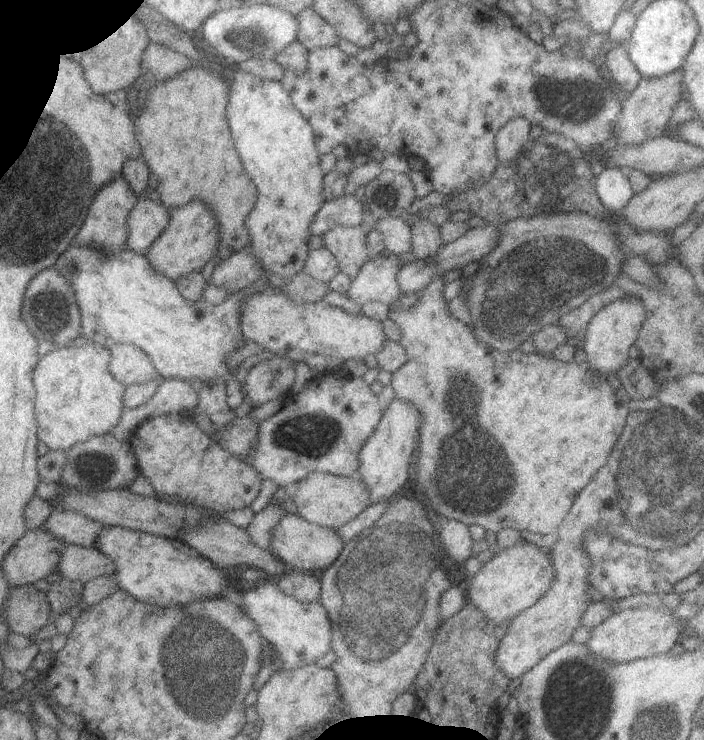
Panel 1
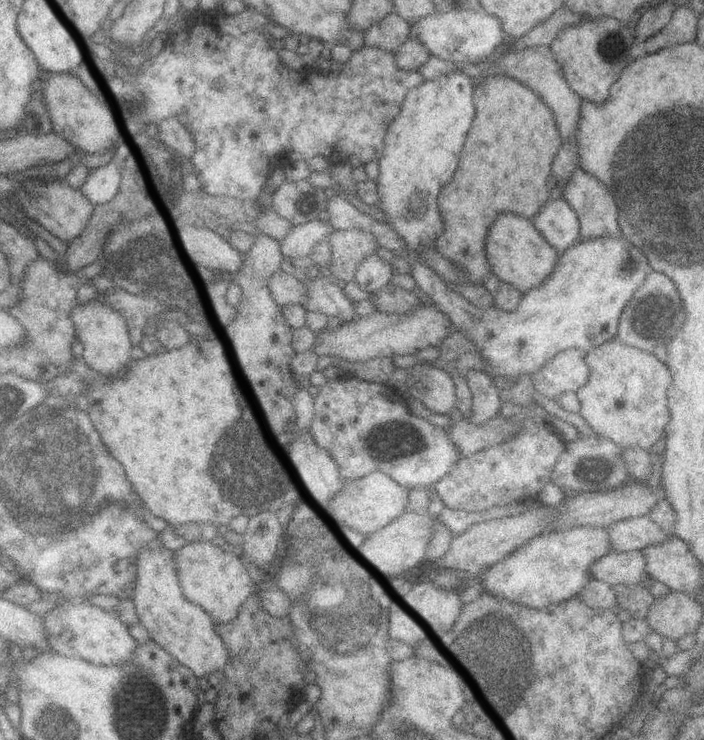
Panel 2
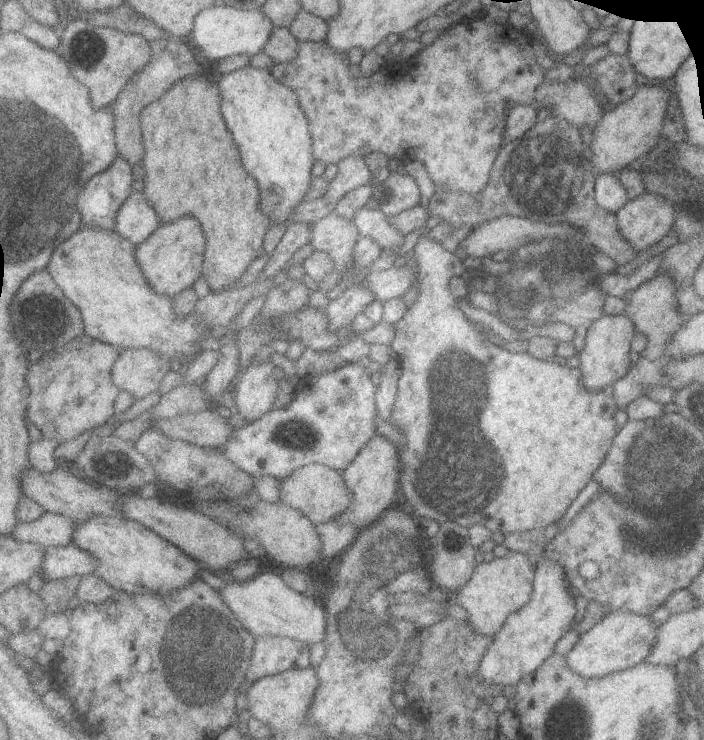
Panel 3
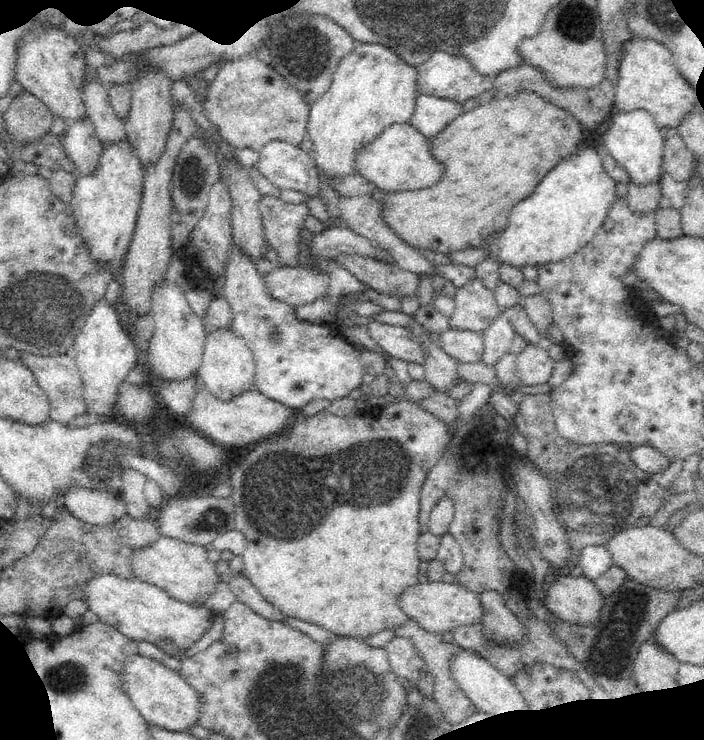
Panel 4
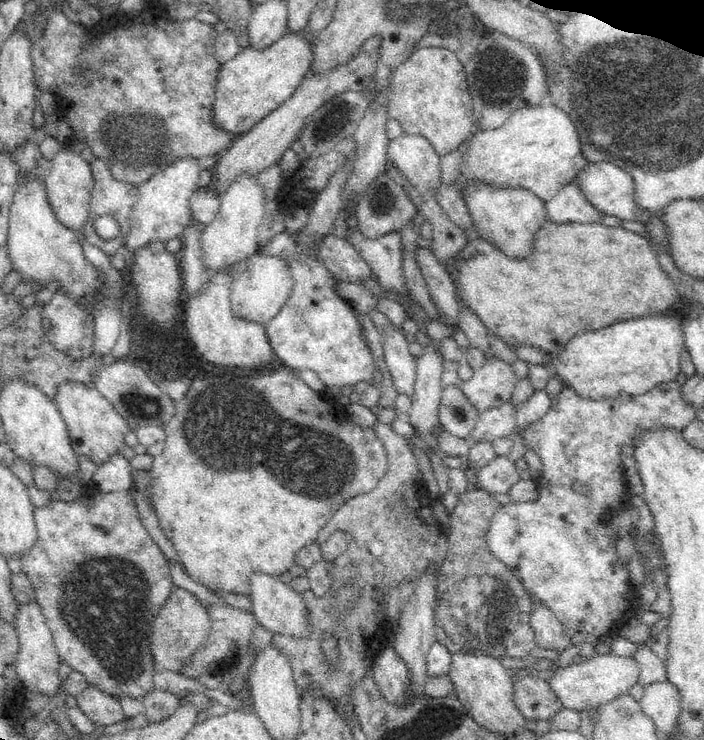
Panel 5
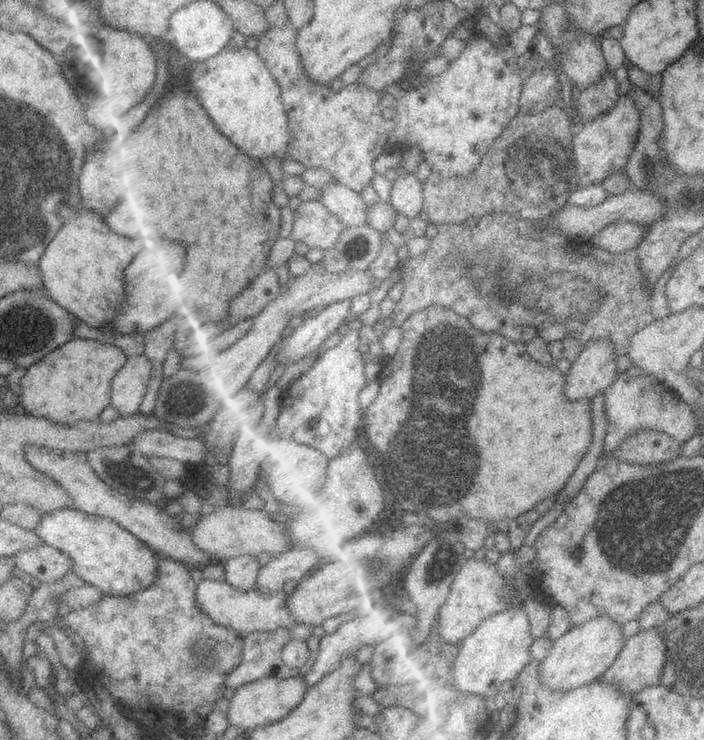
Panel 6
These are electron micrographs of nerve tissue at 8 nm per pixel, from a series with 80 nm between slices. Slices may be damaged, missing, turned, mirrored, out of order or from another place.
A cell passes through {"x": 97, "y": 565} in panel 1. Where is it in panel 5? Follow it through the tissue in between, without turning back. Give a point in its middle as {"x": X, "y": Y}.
{"x": 266, "y": 23}

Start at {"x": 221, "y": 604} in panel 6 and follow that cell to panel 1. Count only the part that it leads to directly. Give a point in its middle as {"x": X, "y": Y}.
{"x": 302, "y": 632}

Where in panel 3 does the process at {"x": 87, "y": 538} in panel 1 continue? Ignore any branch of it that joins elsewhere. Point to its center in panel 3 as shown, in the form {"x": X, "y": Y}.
{"x": 55, "y": 530}

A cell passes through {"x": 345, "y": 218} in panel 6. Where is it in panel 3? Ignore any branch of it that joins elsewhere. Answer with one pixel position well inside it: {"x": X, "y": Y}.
{"x": 373, "y": 224}

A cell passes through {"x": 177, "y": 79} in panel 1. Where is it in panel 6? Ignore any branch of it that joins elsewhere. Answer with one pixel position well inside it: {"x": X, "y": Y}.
{"x": 192, "y": 184}

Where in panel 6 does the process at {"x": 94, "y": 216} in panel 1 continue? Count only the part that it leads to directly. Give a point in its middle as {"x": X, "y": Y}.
{"x": 104, "y": 178}

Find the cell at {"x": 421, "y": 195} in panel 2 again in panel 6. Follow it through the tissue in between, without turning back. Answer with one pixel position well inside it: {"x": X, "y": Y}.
{"x": 237, "y": 88}

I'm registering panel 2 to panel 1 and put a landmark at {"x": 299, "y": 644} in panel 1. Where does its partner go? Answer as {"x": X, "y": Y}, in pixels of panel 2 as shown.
{"x": 417, "y": 636}

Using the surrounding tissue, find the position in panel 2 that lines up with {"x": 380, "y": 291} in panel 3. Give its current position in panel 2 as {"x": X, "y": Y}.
{"x": 310, "y": 299}

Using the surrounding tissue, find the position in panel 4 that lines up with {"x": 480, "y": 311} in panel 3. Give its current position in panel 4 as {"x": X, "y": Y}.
{"x": 447, "y": 475}

